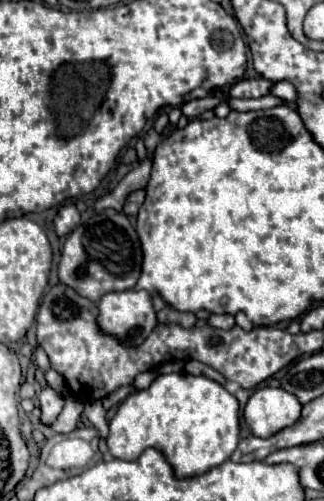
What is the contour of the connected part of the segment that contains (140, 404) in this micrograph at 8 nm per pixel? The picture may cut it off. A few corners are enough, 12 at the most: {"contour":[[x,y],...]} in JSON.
{"contour":[[189,373],[159,375],[109,421],[127,459],[159,449],[177,479],[239,443],[239,403]]}

